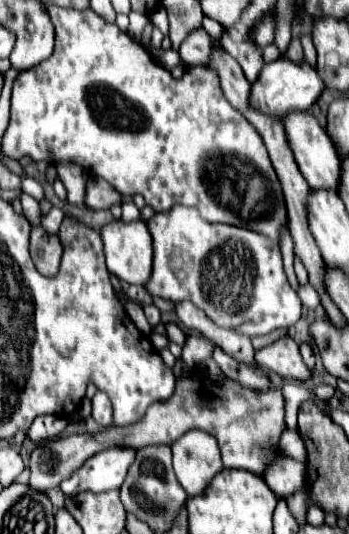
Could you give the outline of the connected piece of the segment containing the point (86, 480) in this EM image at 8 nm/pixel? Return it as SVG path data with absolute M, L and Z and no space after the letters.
M106 448L104 452L98 452L60 484L62 492L66 496L76 496L86 490L108 492L120 488L132 466L132 454L136 454L134 448Z

